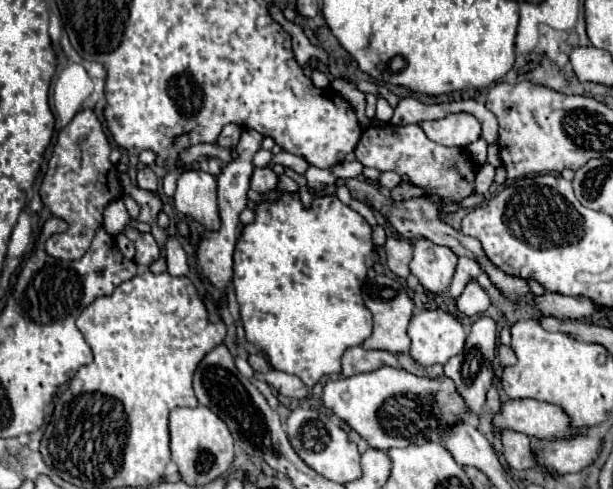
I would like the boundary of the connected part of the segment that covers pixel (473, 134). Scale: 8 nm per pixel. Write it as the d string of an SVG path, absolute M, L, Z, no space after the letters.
M452 113L444 119L424 121L420 123L420 127L428 135L428 139L446 147L468 147L482 135L478 119L470 113Z

